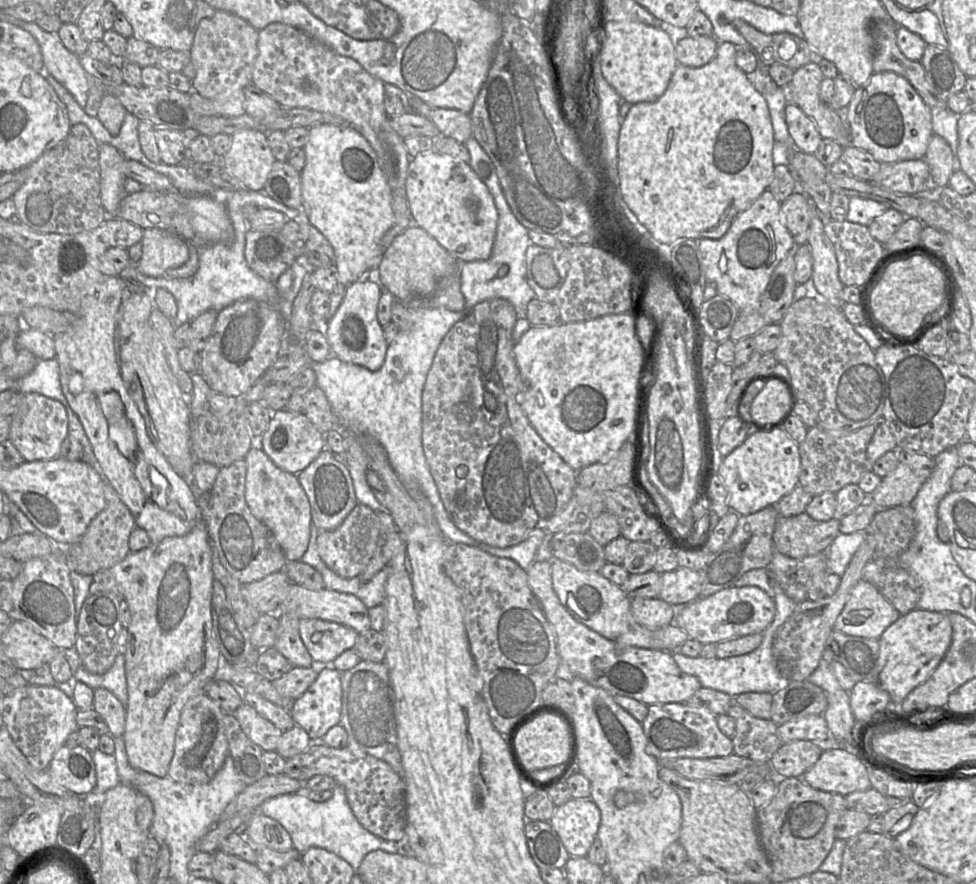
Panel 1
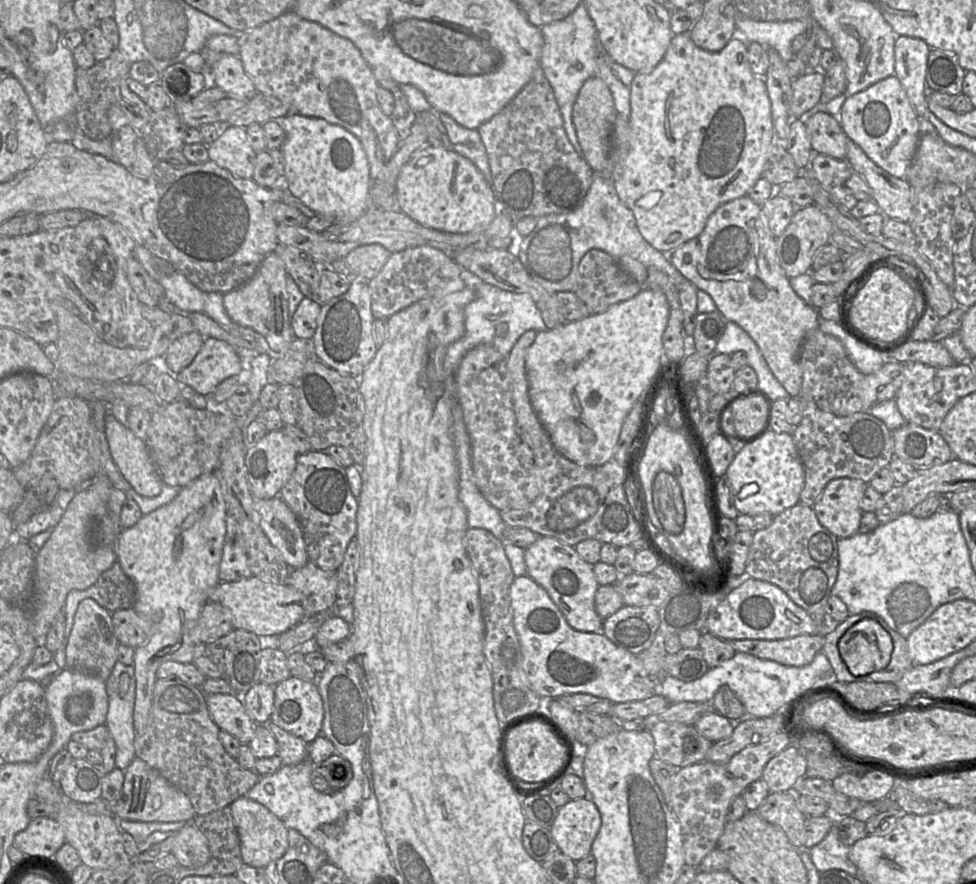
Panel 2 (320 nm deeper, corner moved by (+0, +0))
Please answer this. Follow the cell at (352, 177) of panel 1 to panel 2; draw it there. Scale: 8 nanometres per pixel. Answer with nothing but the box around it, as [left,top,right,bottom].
[272,112,371,228]

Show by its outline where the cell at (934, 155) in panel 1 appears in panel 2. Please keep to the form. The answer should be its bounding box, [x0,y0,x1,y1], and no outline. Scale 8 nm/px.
[894,35,930,118]

